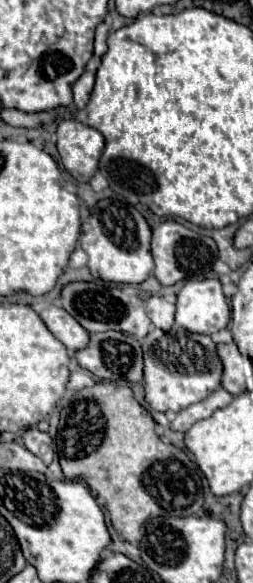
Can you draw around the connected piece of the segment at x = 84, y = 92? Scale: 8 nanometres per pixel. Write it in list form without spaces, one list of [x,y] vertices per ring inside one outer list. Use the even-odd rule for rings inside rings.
[[[85,71],[79,77],[79,81],[73,85],[73,99],[75,99],[77,109],[85,109],[89,97],[91,97],[93,85],[95,85],[95,73],[91,73],[91,71]]]

